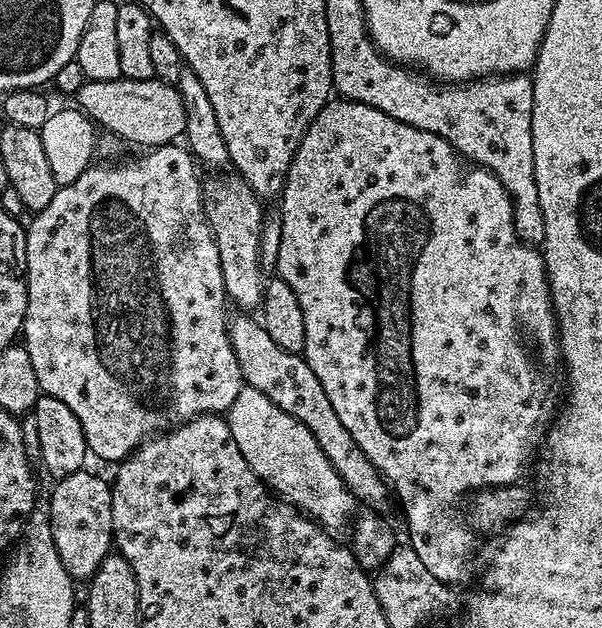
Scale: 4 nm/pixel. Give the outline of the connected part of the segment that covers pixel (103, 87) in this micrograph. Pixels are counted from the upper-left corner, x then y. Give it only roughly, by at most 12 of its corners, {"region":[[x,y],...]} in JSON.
{"region":[[159,79],[87,81],[99,128],[138,149],[186,133],[184,101]]}

